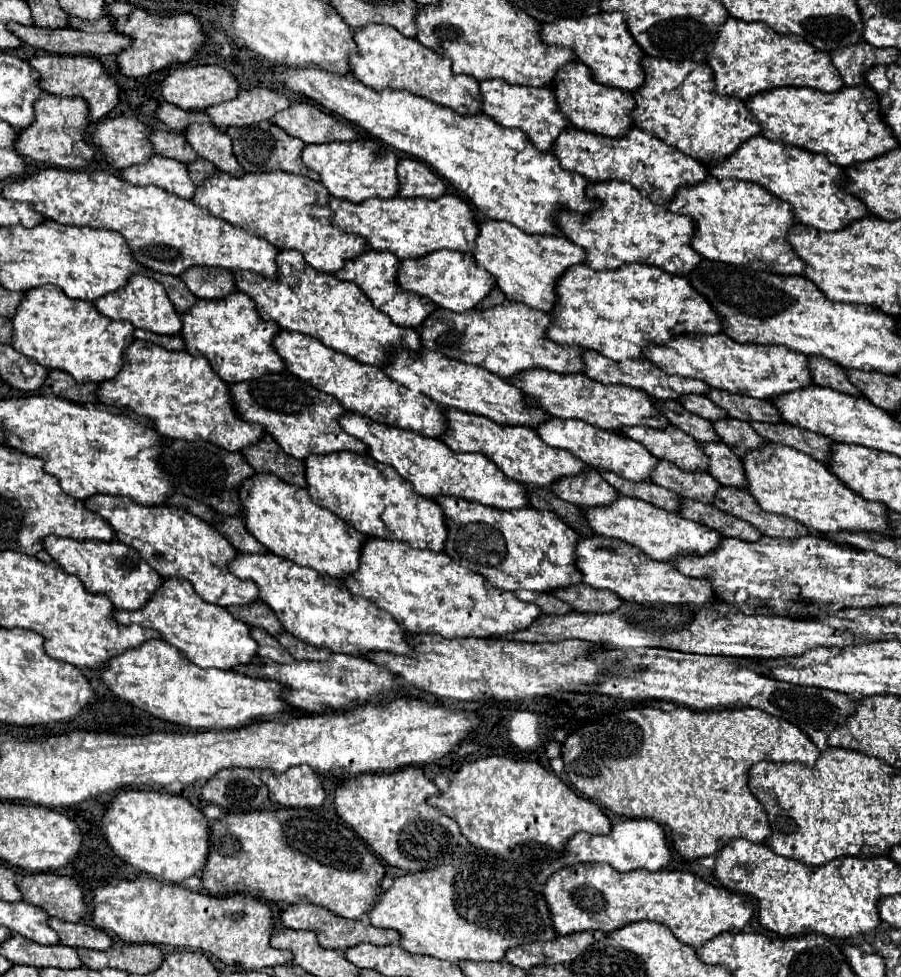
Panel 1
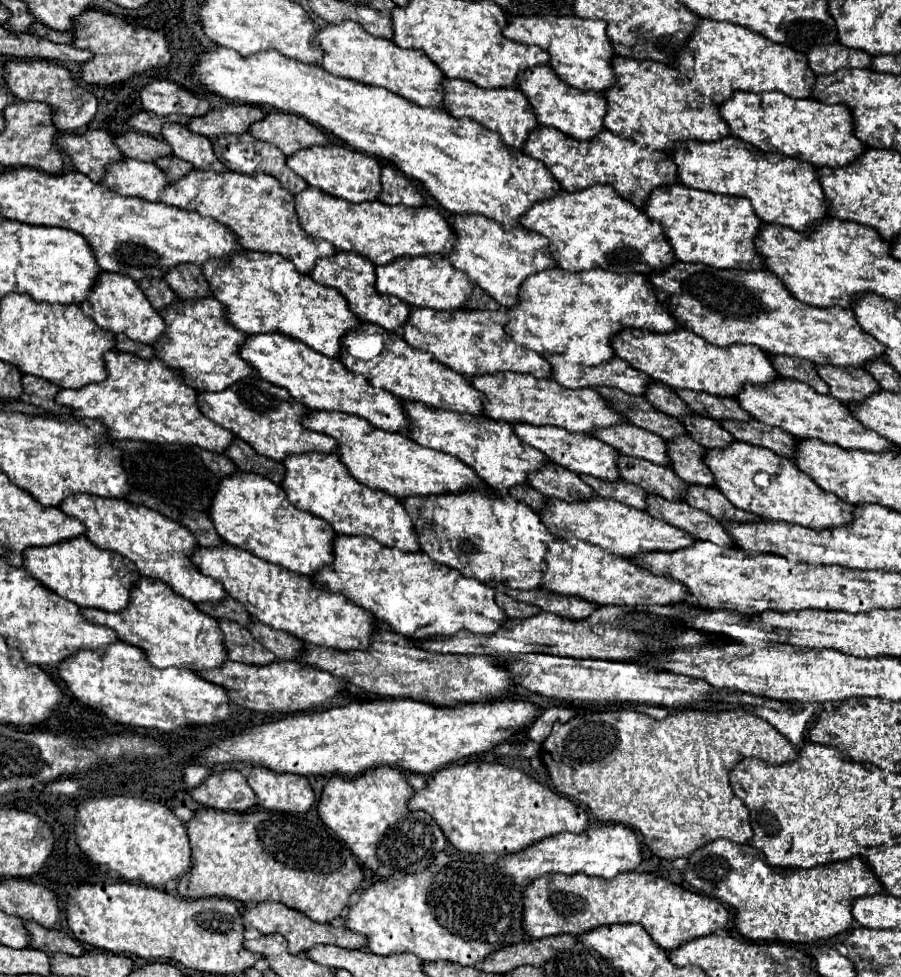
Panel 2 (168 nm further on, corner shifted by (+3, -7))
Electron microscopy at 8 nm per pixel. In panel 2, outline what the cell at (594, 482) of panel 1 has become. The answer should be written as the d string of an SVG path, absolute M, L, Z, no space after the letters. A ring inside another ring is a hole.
M552 462L544 464L544 468L536 472L530 472L528 482L546 498L560 498L564 502L582 502L592 496L592 488L586 486L578 474Z

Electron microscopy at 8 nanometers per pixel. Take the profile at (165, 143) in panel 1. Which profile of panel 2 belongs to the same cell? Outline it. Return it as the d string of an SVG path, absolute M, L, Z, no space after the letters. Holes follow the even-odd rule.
M128 130L126 134L116 136L114 144L120 148L120 152L126 158L136 158L142 162L154 162L156 158L170 154L170 148L164 140L134 132L134 130Z

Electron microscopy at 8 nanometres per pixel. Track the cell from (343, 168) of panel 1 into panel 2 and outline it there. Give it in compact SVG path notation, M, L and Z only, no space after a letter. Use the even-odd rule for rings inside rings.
M322 144L302 148L300 152L286 158L290 170L302 176L310 186L320 188L322 192L344 198L348 202L370 202L380 194L380 162L364 152L354 152L342 144Z

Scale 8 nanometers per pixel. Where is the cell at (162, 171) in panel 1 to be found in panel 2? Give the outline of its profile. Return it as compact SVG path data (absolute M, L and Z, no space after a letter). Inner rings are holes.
M124 158L106 168L102 182L116 194L158 202L160 192L168 184L168 178L152 162Z

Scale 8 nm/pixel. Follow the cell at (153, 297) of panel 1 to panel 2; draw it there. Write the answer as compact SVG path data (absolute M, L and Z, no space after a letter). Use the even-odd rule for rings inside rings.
M100 272L96 280L96 288L92 288L92 292L88 294L88 300L84 300L80 308L100 328L110 330L112 334L126 334L134 342L152 344L152 340L156 340L160 332L164 332L164 320L146 300L138 284L134 280L128 280L128 276L120 276L114 272Z

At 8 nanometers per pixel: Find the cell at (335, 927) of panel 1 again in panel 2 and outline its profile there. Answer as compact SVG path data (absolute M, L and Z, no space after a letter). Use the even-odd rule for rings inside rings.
M260 902L254 906L246 906L244 912L244 928L256 928L260 934L282 934L288 940L288 952L292 954L302 954L304 950L316 946L316 944L332 944L332 946L340 946L340 948L360 948L364 946L364 936L346 930L346 928L334 928L330 924L320 924L320 922L312 922L308 916L304 916L298 910L292 910L284 904L278 902Z

